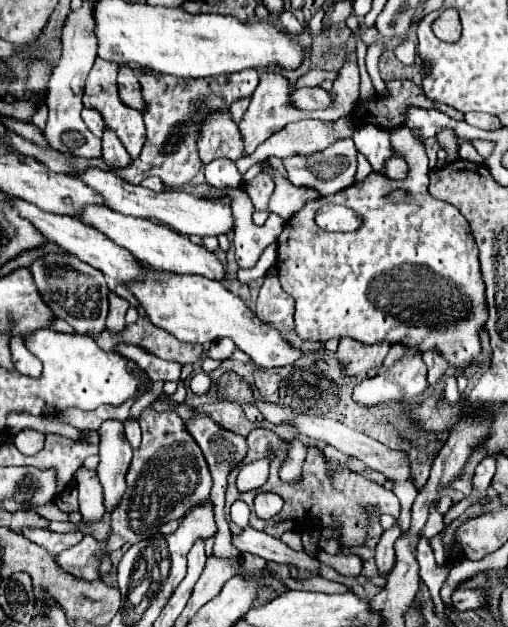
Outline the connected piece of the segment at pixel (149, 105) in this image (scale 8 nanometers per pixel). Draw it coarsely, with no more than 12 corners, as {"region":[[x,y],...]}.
{"region":[[258,69],[140,73],[146,143],[116,175],[176,189],[202,167],[196,129],[252,97]]}

